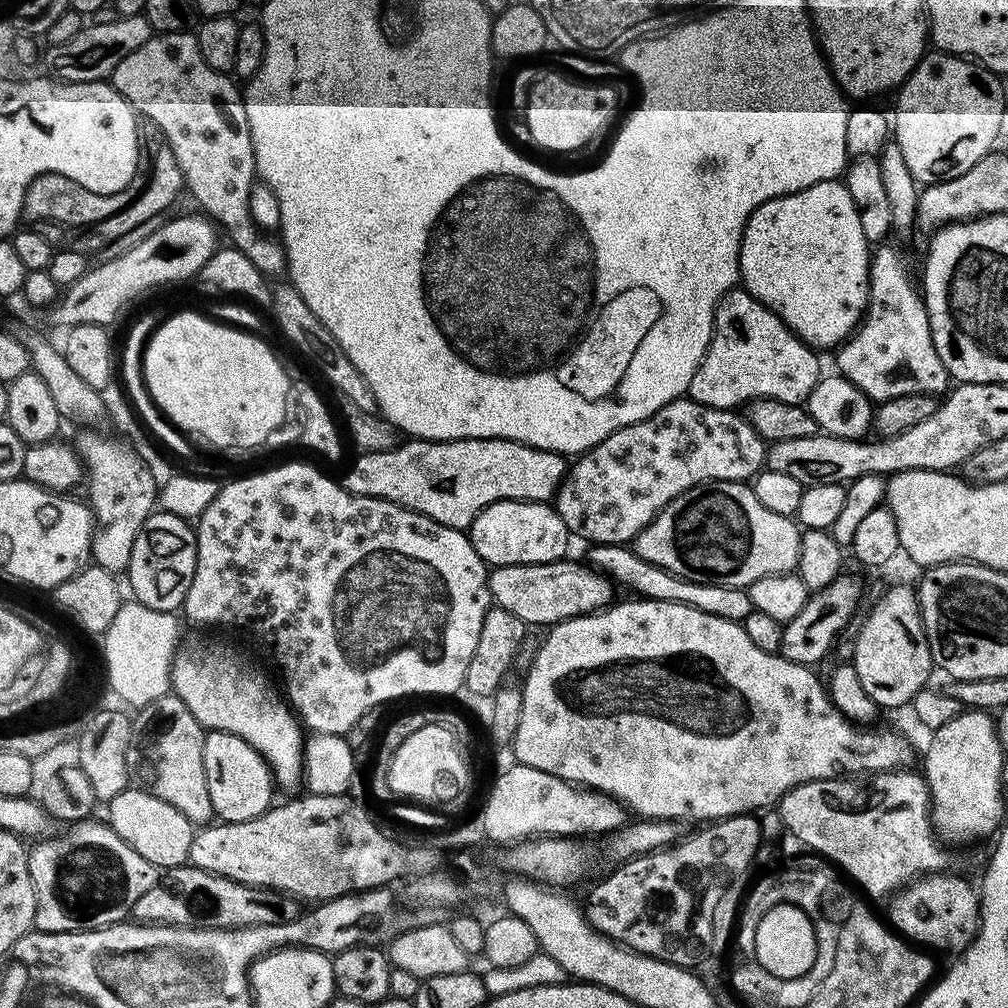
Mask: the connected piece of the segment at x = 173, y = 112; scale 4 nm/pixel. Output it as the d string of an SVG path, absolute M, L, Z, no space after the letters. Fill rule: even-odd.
M185 30L153 34L134 54L126 54L118 62L110 83L168 139L167 151L181 168L187 191L192 191L203 215L228 231L231 247L244 254L265 278L283 277L288 271L283 243L261 232L250 218L248 195L257 179L256 159L244 97L241 89L236 89L237 81L206 66L197 37Z

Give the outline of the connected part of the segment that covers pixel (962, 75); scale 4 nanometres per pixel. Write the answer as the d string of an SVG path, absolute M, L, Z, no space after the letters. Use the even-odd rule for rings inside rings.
M939 50L929 51L920 61L912 75L900 85L896 100L896 116L894 112L894 142L902 150L902 158L906 158L906 166L910 174L915 178L917 185L927 186L929 184L941 184L950 178L958 178L970 170L970 166L977 164L983 156L993 151L996 139L1000 136L1000 127L1004 124L1004 92L1000 89L1001 77L984 67L979 62L973 62L971 59L963 56L954 56L951 52L941 52Z

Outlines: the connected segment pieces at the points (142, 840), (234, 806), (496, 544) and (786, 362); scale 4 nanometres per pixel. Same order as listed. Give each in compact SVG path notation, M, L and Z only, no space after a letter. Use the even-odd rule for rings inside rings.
M130 786L122 790L112 800L107 801L108 816L106 823L146 862L150 862L158 870L179 868L189 863L188 855L192 845L194 826L174 806L162 802L153 792L145 792L139 786Z
M209 731L205 735L201 756L213 813L223 823L249 821L271 807L273 773L267 761L245 740L228 732Z
M503 500L486 506L470 529L474 550L489 566L554 563L569 555L570 533L555 507L530 500Z
M737 286L731 292L726 292L716 306L712 341L708 343L708 352L698 366L694 378L690 378L687 395L699 404L729 410L739 409L747 405L749 400L781 400L803 405L822 375L820 360L815 355L819 356L784 325L778 314L774 314L765 304L754 299L743 287Z

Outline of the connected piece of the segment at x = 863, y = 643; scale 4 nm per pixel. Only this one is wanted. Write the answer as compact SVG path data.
M896 584L893 588L889 587L871 607L872 613L865 618L860 632L855 633L856 649L850 663L858 670L858 679L877 709L911 705L934 673L930 646L920 617L917 589Z

